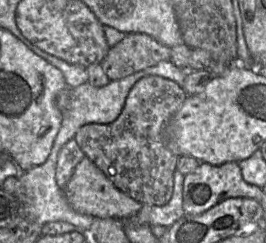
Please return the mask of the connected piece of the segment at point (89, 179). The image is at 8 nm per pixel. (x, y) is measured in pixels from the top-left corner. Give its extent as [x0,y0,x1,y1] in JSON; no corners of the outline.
[64,157,142,219]

